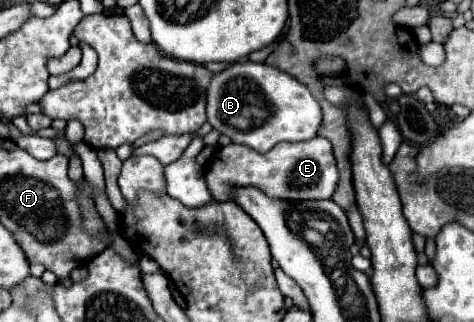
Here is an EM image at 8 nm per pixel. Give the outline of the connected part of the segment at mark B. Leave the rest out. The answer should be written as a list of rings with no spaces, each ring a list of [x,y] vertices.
[[[241,61],[213,77],[207,93],[207,119],[233,143],[267,153],[281,141],[297,143],[317,137],[323,113],[311,91],[289,73],[267,63]]]

